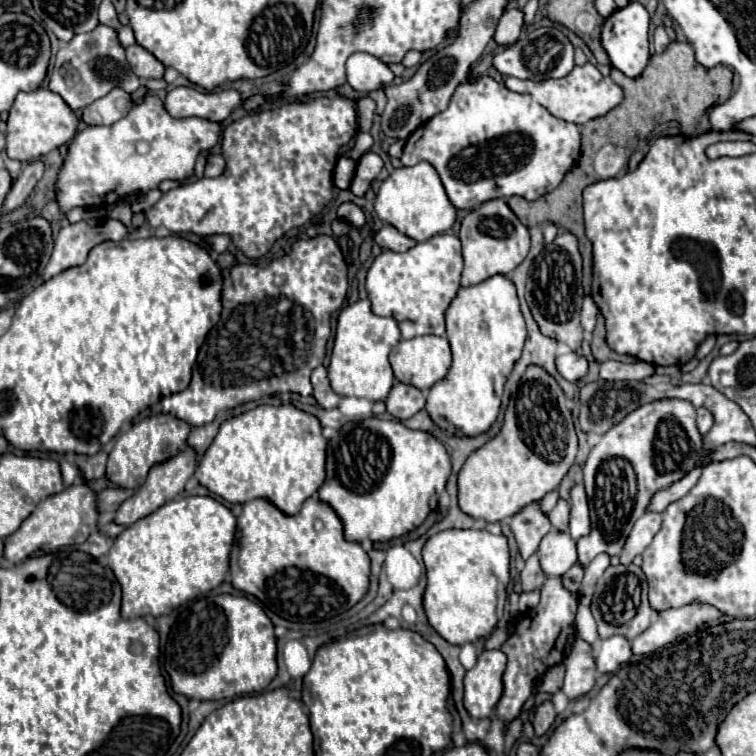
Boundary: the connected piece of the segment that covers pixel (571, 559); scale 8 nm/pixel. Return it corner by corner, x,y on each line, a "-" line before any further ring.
550,531
538,549
540,555
540,565
546,575
562,577
576,561
576,543
568,533
560,531

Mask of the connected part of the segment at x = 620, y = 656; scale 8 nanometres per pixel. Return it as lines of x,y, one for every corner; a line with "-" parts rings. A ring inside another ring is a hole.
620,635
604,639
594,655
598,671
606,675
612,675
614,671
618,671
618,667
622,667
630,657
632,657
630,643

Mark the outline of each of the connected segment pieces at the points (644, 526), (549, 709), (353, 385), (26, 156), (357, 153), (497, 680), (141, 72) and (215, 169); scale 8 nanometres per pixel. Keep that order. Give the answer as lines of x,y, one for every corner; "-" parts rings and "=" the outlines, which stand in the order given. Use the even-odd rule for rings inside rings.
648,511
644,513
638,523
634,525
622,553
620,553
620,563
622,565
630,565
632,559
636,555
640,555
654,539
654,535
658,533
658,527
662,527
662,515
660,513
654,513
654,511
=
550,701
542,703
540,709
536,711
536,717
534,717
534,731
538,737
542,737
554,723
556,719
556,711
554,711
554,705
=
370,299
346,305
340,311
328,377
332,389
342,397
364,397
372,403
384,401
394,387
394,373
388,363
390,349
400,341
398,323
390,317
378,317
370,311
=
36,89
30,93
20,93
10,109
8,129
6,129
6,153
10,159
28,163
34,161
52,149
66,145
76,135
78,119
72,109
62,101
60,95
50,89
=
358,133
356,143
354,143
354,149
348,151
348,155
350,155
352,159
360,159
364,153
370,151
373,143
374,139
370,133
=
500,649
484,651
478,657
474,669
464,677
464,707
472,719
480,721
494,713
494,707
502,695
502,673
506,667
506,655
=
130,45
126,47
126,57
132,67
132,71
142,79
162,79
164,77
164,65
144,47
=
212,153
210,159
208,159
208,163
206,163
206,173
204,175
206,177
218,177
224,171
224,167
226,167
224,157
220,153

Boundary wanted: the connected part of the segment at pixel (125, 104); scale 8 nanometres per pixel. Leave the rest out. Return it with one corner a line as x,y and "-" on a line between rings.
116,87
106,97
90,103
82,111
82,121
86,125
110,125
110,123
122,119
130,109
132,109
130,95

